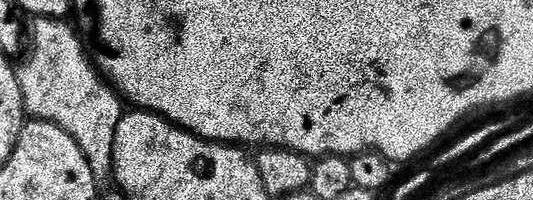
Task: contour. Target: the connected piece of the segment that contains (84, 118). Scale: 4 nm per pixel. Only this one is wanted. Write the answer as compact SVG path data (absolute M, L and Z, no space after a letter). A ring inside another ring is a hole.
M58 18L31 19L28 59L16 66L24 113L29 119L58 124L82 148L97 183L112 178L114 132L126 112L121 95L106 81L95 61L88 59L80 38ZM32 46L32 51L31 50Z

